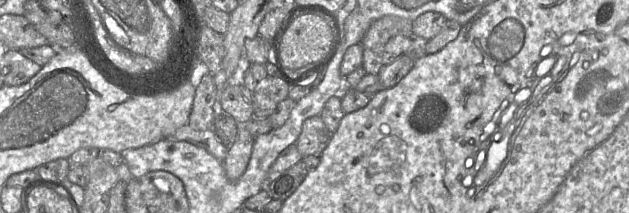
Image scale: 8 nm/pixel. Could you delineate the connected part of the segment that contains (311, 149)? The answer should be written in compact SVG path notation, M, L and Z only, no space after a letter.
M313 116L303 122L301 133L295 143L302 157L321 156L332 138L321 117Z

